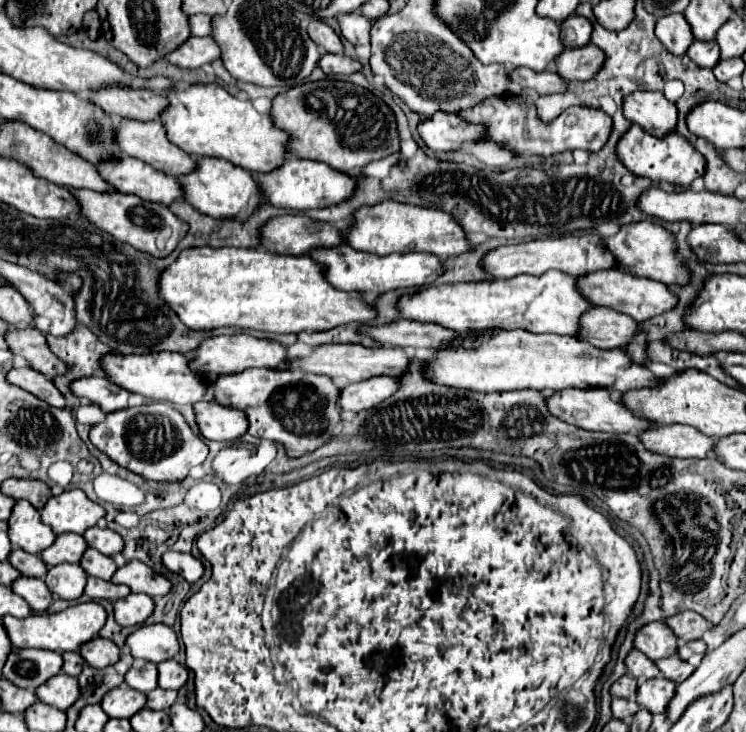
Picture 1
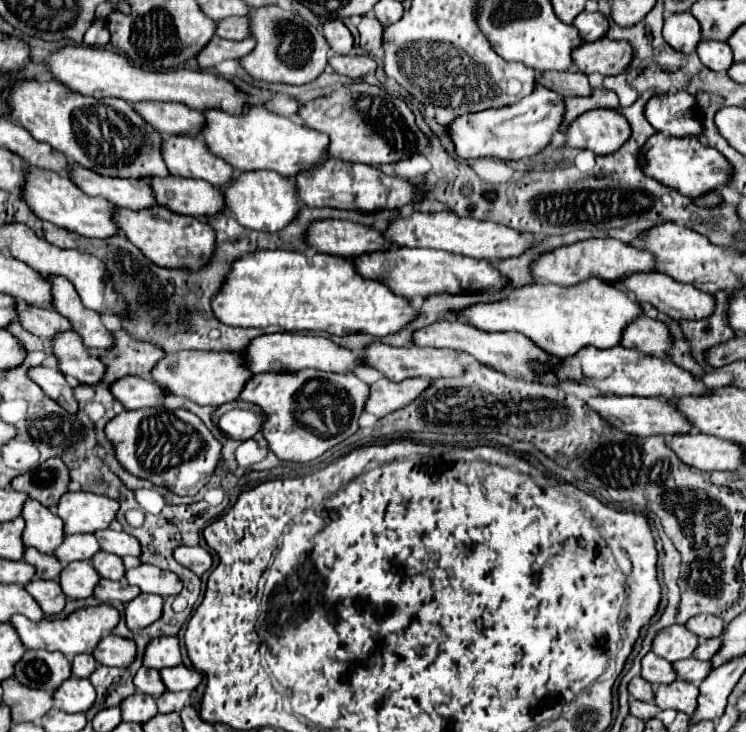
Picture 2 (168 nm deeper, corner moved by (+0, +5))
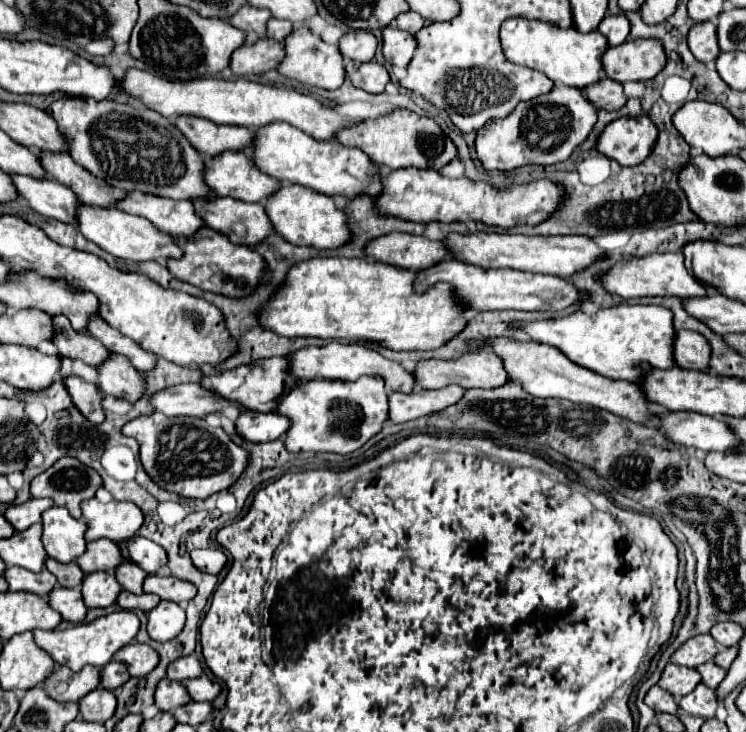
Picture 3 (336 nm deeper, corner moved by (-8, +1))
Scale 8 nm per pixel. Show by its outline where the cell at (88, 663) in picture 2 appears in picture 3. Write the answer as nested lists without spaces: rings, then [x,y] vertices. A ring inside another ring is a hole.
[[[108,662],[108,666],[100,668],[100,686],[106,690],[114,690],[128,680],[126,666],[122,662]]]

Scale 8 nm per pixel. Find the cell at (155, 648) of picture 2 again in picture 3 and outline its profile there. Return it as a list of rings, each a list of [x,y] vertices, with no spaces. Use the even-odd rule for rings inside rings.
[[[196,656],[176,658],[176,662],[170,662],[166,670],[168,680],[186,680],[186,678],[196,678],[200,674],[202,674],[202,666]]]

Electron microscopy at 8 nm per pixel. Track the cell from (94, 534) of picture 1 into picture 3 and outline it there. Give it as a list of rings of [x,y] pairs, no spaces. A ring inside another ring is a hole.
[[[134,536],[130,540],[118,542],[118,546],[120,546],[122,556],[126,556],[130,562],[138,564],[148,574],[156,574],[156,570],[166,564],[164,548],[160,548],[158,544],[142,538],[142,536]]]

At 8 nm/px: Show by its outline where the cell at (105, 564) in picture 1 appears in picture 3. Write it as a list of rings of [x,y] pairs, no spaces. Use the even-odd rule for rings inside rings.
[[[124,560],[124,562],[114,570],[114,574],[116,574],[116,580],[120,582],[120,586],[122,586],[124,590],[128,590],[128,592],[132,592],[132,594],[140,594],[140,592],[142,592],[142,582],[144,582],[146,574],[144,574],[144,570],[140,570],[134,562]]]

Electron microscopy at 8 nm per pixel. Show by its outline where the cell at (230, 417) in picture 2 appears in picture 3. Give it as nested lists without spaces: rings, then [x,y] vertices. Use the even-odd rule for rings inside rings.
[[[242,410],[236,420],[238,434],[248,442],[270,442],[280,438],[288,430],[288,418],[276,412],[256,412],[256,410]]]

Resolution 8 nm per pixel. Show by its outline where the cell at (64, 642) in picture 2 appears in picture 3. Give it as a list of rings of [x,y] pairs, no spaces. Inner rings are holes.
[[[118,610],[112,614],[100,616],[90,624],[76,624],[76,626],[66,628],[66,630],[34,630],[32,634],[34,634],[36,644],[42,650],[46,650],[56,664],[64,664],[72,670],[80,670],[86,664],[92,664],[98,668],[108,664],[112,660],[112,654],[118,648],[122,648],[134,640],[138,628],[140,628],[140,620],[134,612]]]

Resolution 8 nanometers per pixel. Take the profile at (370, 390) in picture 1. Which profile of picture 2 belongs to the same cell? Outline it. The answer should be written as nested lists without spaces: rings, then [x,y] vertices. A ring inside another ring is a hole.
[[[382,378],[370,386],[366,412],[384,418],[386,414],[392,414],[414,402],[430,384],[430,378],[408,378],[404,382],[392,382],[388,378]]]

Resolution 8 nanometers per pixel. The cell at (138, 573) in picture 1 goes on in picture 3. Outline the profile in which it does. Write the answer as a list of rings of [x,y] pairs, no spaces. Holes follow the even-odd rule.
[[[146,576],[144,592],[158,594],[162,600],[172,600],[180,606],[188,604],[196,596],[196,586],[192,582],[174,578],[174,576]]]

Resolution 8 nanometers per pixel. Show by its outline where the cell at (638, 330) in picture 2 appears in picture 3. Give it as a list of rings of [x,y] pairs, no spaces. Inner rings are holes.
[[[678,330],[674,342],[674,362],[688,370],[708,370],[710,346],[706,338],[692,330]]]

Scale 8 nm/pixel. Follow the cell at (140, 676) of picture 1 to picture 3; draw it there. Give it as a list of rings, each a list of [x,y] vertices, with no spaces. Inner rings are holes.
[[[162,678],[158,682],[154,698],[156,698],[158,710],[164,710],[164,712],[170,712],[170,710],[190,702],[186,688],[180,682],[174,682],[174,680],[168,680],[168,678]]]

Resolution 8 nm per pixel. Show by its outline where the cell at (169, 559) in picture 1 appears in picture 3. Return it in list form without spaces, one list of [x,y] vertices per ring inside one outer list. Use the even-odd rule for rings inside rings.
[[[208,548],[208,550],[192,550],[192,562],[198,570],[206,572],[206,574],[218,574],[224,564],[226,564],[226,554],[222,550],[216,548]]]

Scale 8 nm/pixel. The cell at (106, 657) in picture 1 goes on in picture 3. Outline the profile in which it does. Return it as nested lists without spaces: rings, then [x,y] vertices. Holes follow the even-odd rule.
[[[130,642],[124,650],[120,650],[120,654],[116,654],[114,660],[124,662],[124,666],[128,666],[128,674],[146,676],[158,664],[158,654],[148,644]]]

